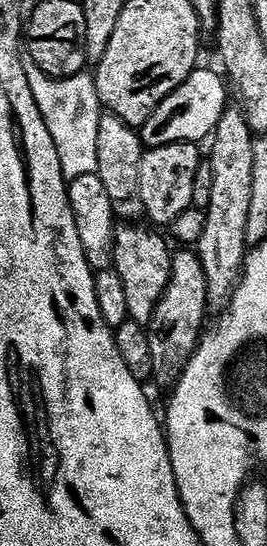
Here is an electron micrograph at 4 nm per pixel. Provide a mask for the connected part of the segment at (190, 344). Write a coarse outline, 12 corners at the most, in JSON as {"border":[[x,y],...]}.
{"border":[[172,255],[148,321],[154,379],[178,382],[204,334],[211,280]]}

